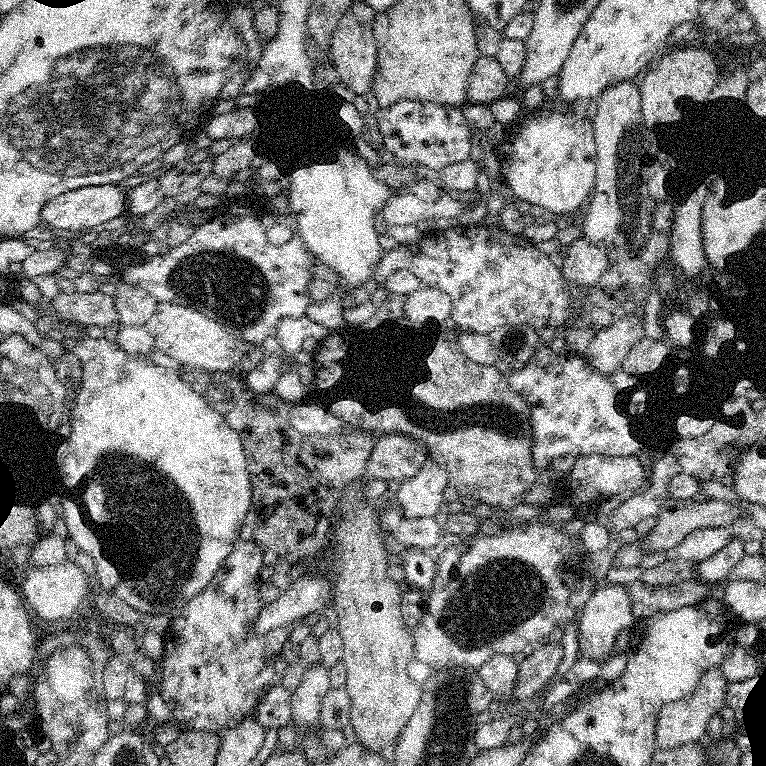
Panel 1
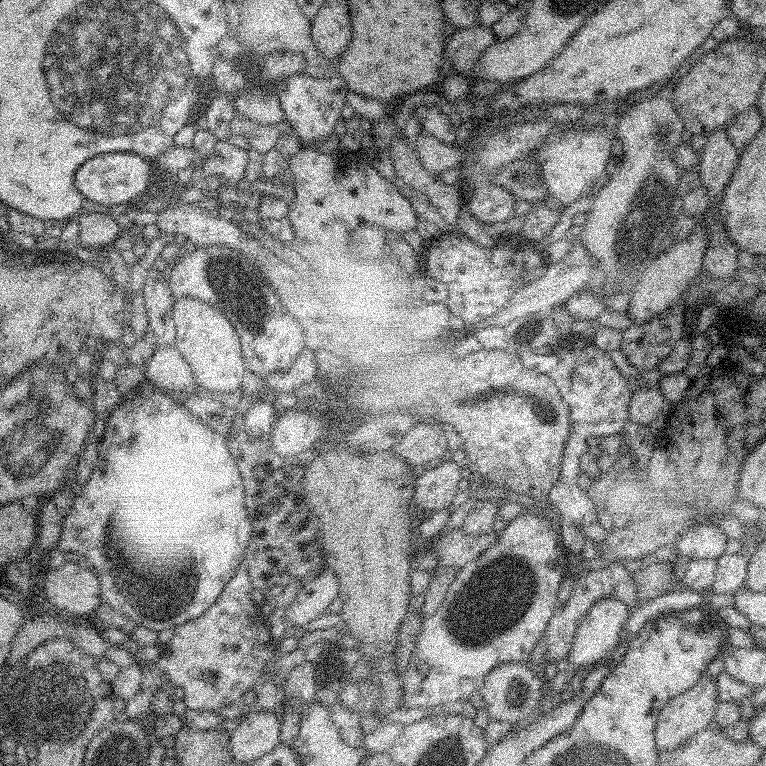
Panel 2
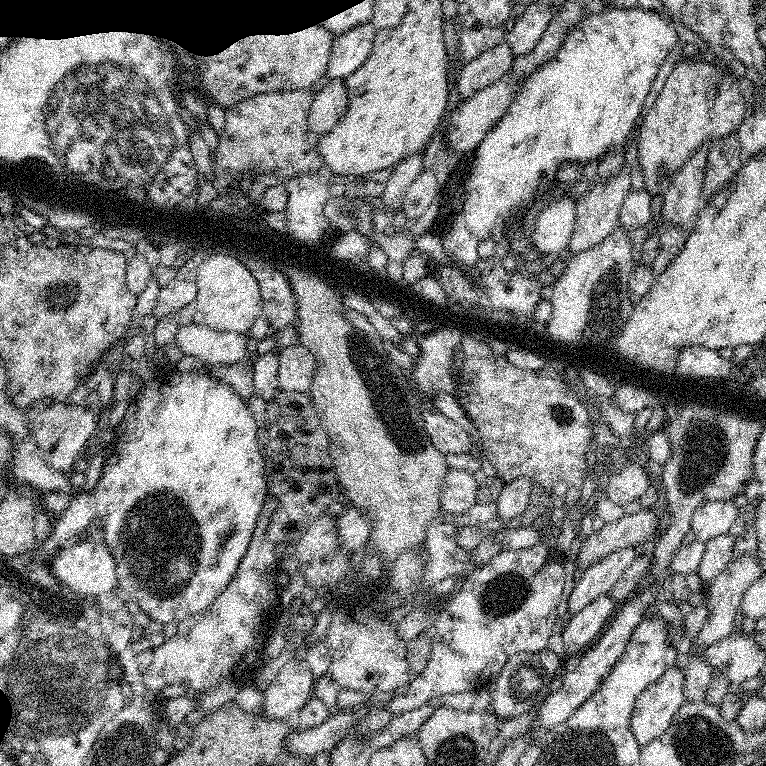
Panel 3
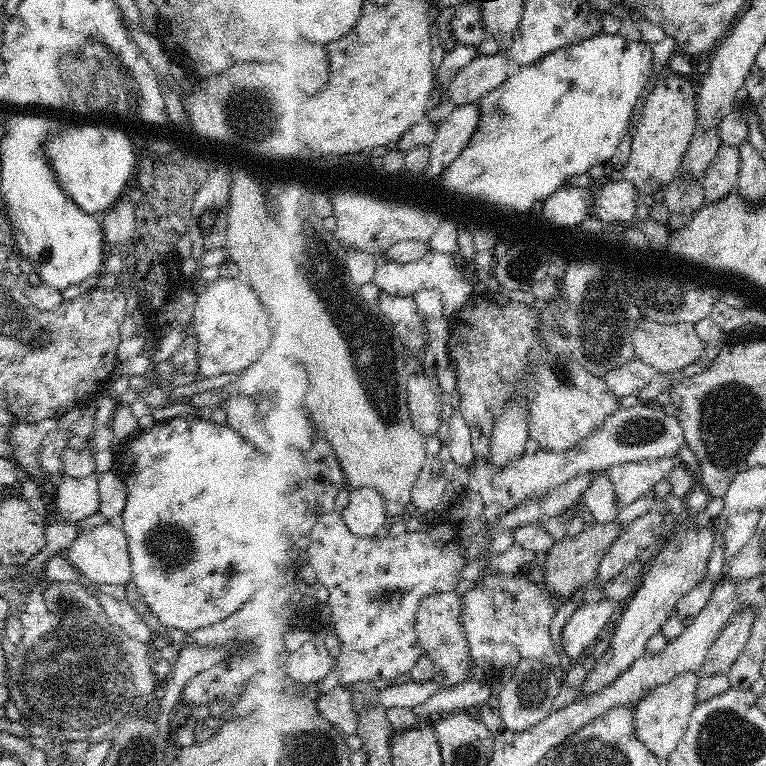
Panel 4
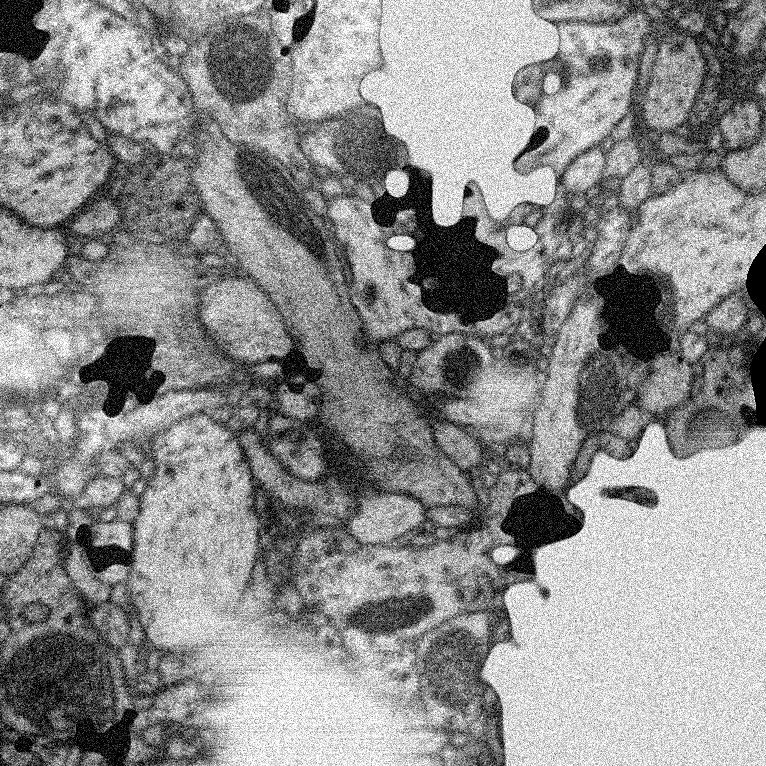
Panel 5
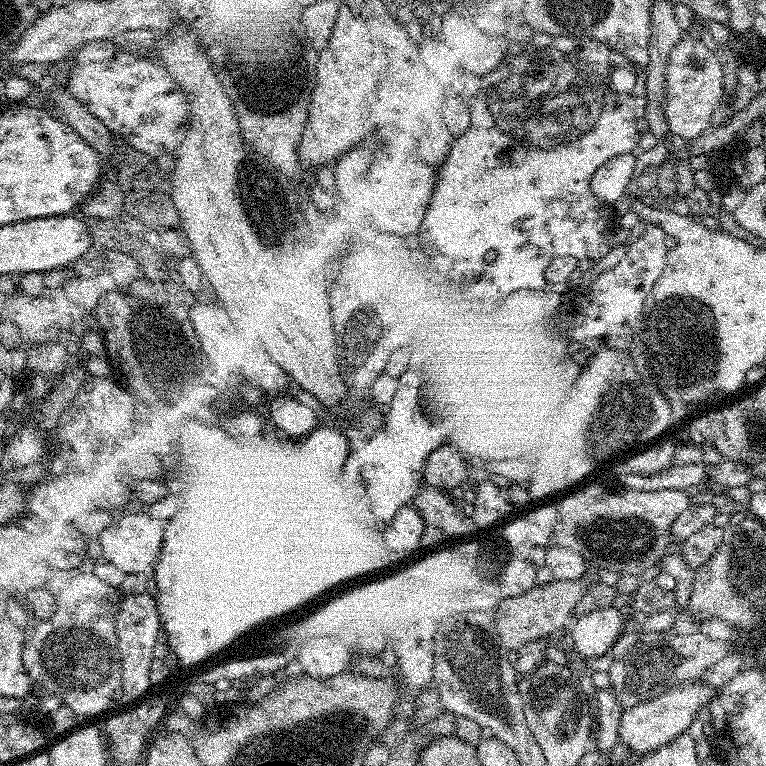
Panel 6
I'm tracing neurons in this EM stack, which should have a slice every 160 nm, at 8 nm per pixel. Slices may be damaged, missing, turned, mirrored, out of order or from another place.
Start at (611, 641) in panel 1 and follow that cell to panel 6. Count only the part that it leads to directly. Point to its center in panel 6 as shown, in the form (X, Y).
(595, 634)

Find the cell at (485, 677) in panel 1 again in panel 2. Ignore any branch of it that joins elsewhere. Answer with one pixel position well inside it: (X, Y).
(511, 692)

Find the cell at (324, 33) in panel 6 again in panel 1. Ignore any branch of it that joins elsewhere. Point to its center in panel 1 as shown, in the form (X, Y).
(355, 48)

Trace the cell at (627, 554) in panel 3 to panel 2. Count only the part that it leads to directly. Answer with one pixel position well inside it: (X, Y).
(616, 582)

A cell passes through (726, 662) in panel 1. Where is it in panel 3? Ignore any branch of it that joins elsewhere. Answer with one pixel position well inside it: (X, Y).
(737, 657)

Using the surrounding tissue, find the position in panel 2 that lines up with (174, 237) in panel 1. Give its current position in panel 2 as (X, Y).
(193, 221)

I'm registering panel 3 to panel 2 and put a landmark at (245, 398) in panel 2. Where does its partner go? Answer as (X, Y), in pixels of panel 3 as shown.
(257, 338)

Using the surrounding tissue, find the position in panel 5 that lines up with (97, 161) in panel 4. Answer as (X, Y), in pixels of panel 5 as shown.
(71, 184)

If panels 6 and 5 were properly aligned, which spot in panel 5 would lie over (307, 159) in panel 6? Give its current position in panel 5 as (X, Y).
(293, 134)

